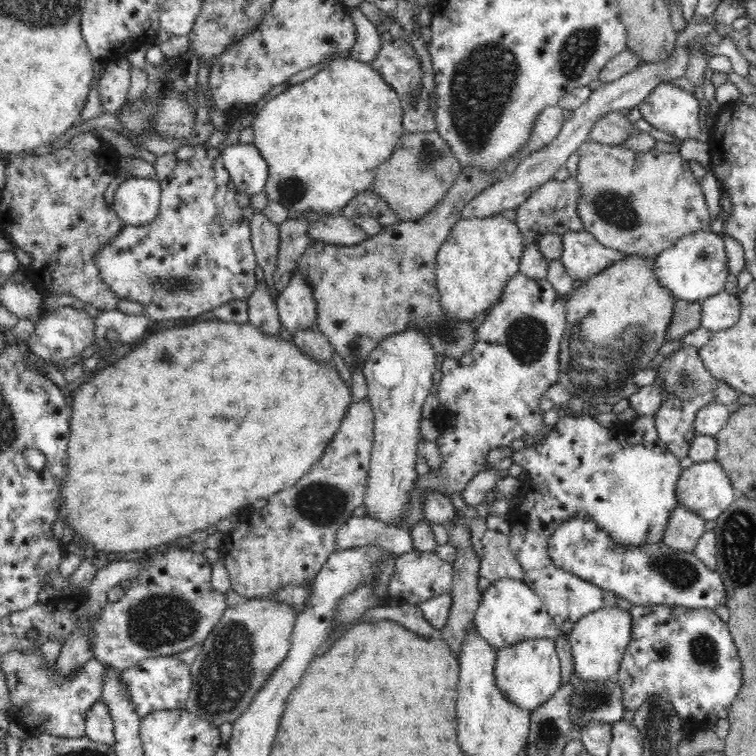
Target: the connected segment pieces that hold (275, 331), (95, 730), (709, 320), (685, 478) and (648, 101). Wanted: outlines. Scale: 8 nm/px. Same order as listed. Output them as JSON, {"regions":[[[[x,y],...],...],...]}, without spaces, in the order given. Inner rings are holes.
{"regions":[[[[263,280],[245,300],[249,306],[249,323],[268,336],[279,336],[281,322],[270,288]]],[[[102,698],[96,700],[85,716],[85,735],[94,742],[115,746],[114,725],[108,705]]],[[[722,290],[701,303],[701,326],[713,333],[730,328],[739,320],[741,302],[738,294]]],[[[714,460],[683,469],[676,484],[677,502],[704,520],[716,520],[738,495],[722,465]]],[[[672,83],[658,86],[638,105],[646,122],[654,128],[684,139],[710,142],[710,134],[703,133],[698,125],[699,100],[690,91]]]]}

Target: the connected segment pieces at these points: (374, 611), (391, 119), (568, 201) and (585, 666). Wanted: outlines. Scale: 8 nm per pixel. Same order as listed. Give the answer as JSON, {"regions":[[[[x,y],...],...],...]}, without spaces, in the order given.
{"regions":[[[[403,603],[402,605],[387,607],[378,606],[368,609],[362,618],[364,622],[379,622],[380,620],[393,620],[396,623],[404,626],[410,632],[417,634],[422,638],[433,638],[438,633],[428,623],[421,605],[413,605],[410,603]]],[[[352,56],[334,59],[331,66],[328,66],[304,82],[287,87],[287,89],[270,98],[253,120],[254,141],[253,144],[258,148],[260,154],[266,159],[268,165],[268,178],[265,184],[265,192],[268,199],[286,206],[294,212],[323,212],[337,214],[344,208],[358,193],[364,192],[372,184],[378,166],[386,162],[392,156],[394,148],[398,146],[400,137],[405,133],[403,127],[404,108],[401,99],[398,98],[394,88],[386,83],[384,77],[380,75],[378,69],[374,69],[372,63],[362,62]]],[[[570,176],[565,181],[552,178],[534,190],[528,200],[517,209],[515,221],[524,244],[537,242],[548,232],[563,235],[568,231],[583,231],[584,223],[577,211],[578,200],[580,200],[580,183],[576,177]]],[[[600,608],[583,616],[569,632],[571,655],[574,661],[574,670],[582,683],[604,684],[614,675],[619,674],[619,668],[631,641],[632,619],[629,611],[614,608]]]]}

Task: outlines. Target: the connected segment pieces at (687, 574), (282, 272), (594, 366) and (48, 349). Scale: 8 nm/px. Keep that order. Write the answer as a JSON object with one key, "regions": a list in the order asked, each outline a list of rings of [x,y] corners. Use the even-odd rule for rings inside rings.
{"regions":[[[[576,514],[559,524],[549,537],[550,559],[558,568],[575,575],[577,581],[594,583],[598,590],[612,591],[632,605],[667,604],[713,611],[726,605],[721,574],[698,560],[694,552],[674,551],[662,540],[627,548],[604,534],[591,516]]],[[[288,217],[279,224],[280,244],[277,264],[272,277],[274,290],[281,293],[289,284],[297,268],[297,260],[311,243],[308,228],[312,222],[298,217]]],[[[637,254],[623,256],[597,275],[583,281],[578,289],[566,297],[566,328],[561,340],[561,372],[558,384],[572,390],[573,397],[567,403],[575,414],[583,410],[588,401],[596,396],[604,397],[605,403],[612,405],[635,394],[638,390],[633,382],[635,374],[651,368],[650,364],[666,343],[666,333],[674,314],[675,298],[666,287],[660,285],[654,273],[654,262],[655,259]]],[[[63,306],[43,314],[35,324],[34,332],[26,341],[26,345],[34,357],[39,357],[43,362],[60,367],[62,361],[78,357],[84,349],[95,343],[95,330],[95,318],[90,317],[84,308],[76,309],[72,306]]]]}

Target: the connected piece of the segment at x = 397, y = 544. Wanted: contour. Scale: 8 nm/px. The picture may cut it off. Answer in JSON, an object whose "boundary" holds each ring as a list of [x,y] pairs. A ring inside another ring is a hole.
{"boundary":[[[352,515],[336,534],[336,548],[351,549],[366,545],[378,545],[386,554],[397,556],[415,549],[410,527],[386,525],[370,515]]]}

